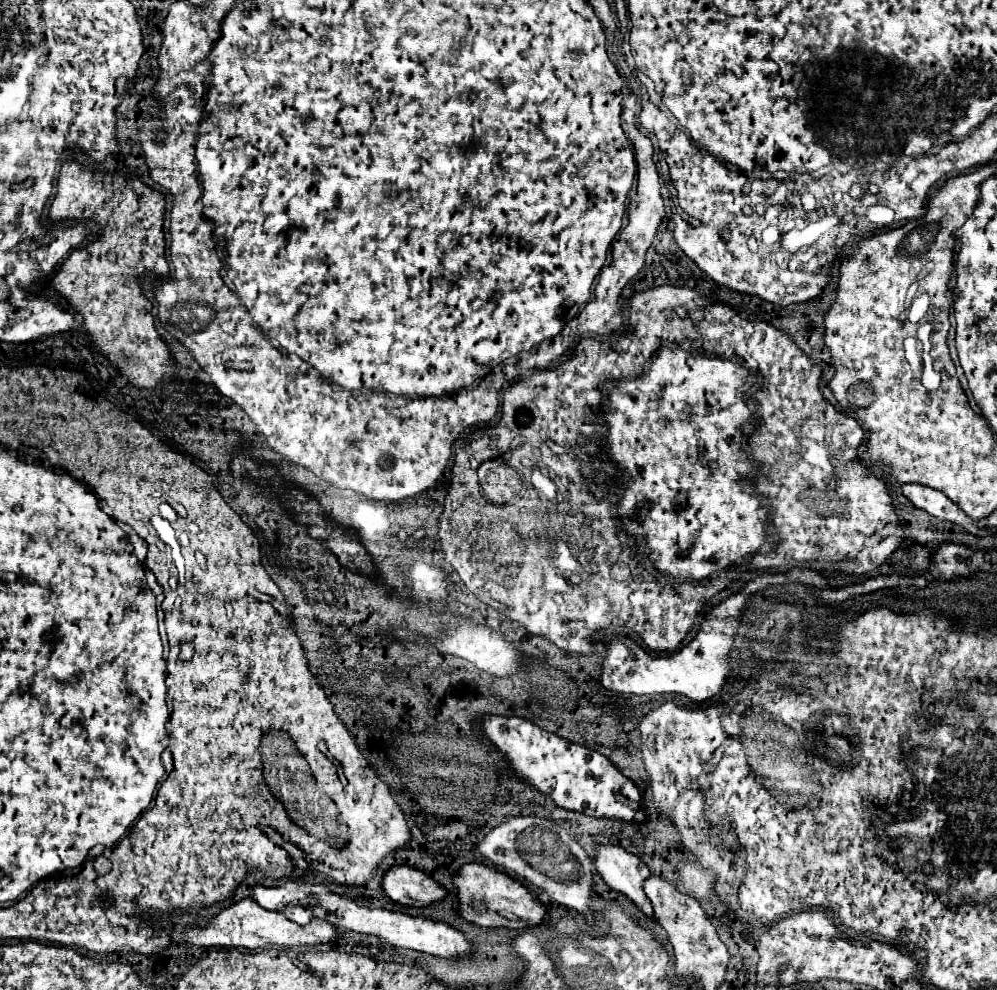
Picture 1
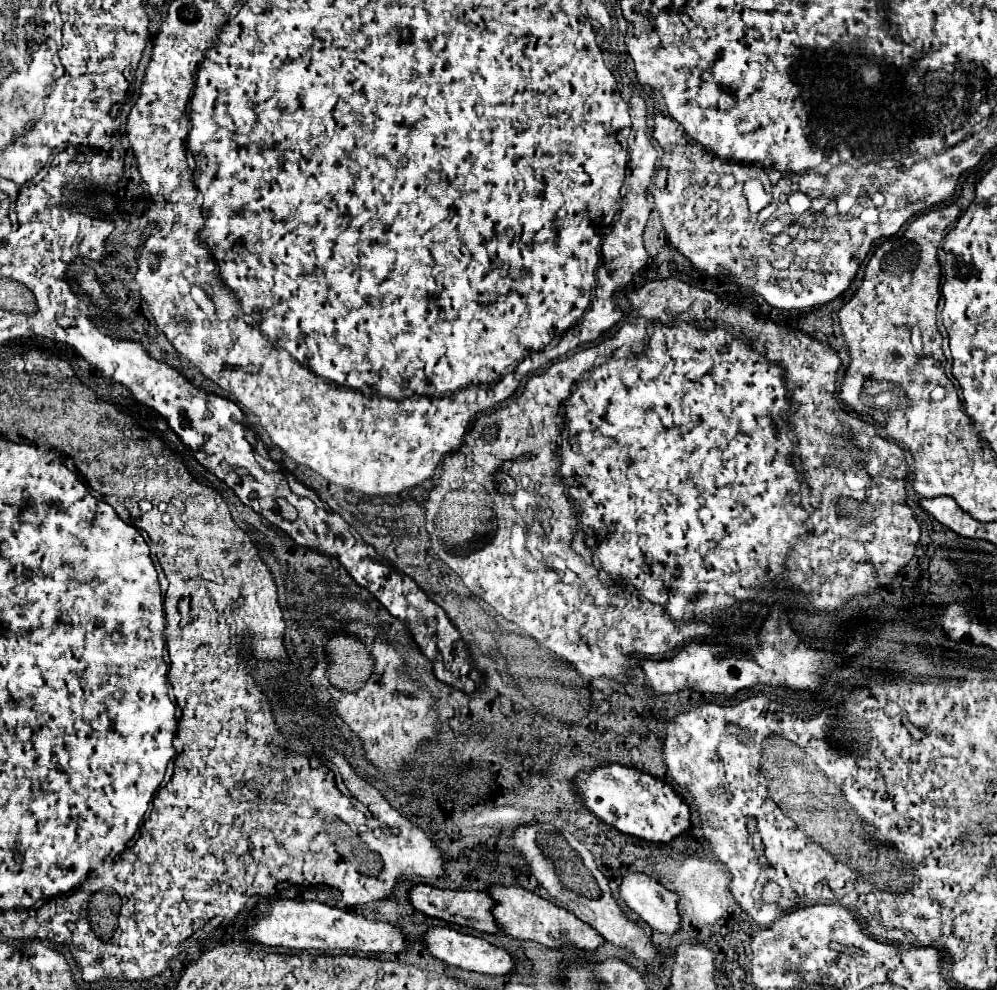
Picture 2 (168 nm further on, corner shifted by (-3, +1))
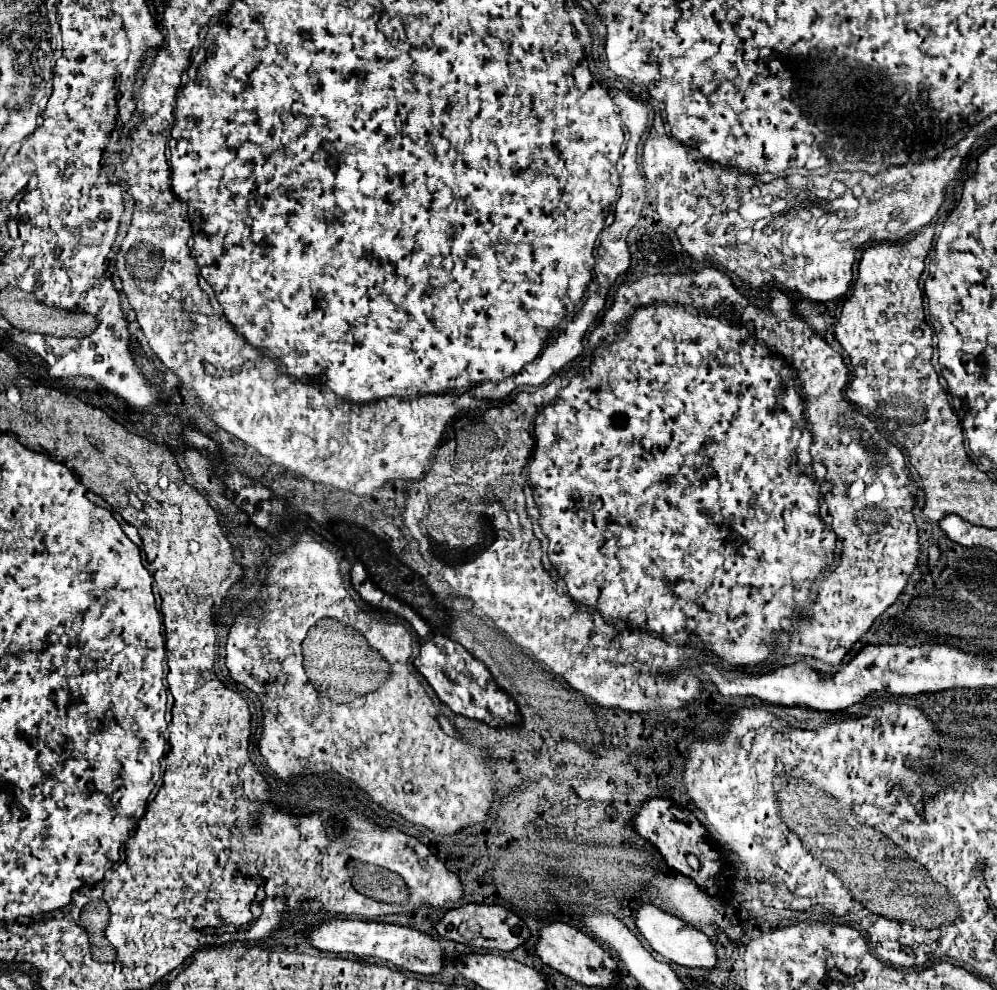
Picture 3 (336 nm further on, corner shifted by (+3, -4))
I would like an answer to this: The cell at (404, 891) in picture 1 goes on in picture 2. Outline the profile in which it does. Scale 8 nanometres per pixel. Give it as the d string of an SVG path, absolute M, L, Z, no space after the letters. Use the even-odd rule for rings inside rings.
M417 884L411 888L411 904L415 910L419 910L425 916L431 918L439 918L445 920L449 924L457 924L457 926L465 926L465 928L475 928L483 934L499 934L499 926L495 922L493 916L493 906L495 900L485 894L485 892L463 892L463 890L439 890L433 886L425 886L425 884Z

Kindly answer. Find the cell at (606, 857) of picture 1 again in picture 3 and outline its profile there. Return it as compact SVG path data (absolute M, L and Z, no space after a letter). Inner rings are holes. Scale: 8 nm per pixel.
M641 903L637 907L635 925L641 931L641 935L649 941L649 945L657 953L661 953L667 961L675 961L675 963L687 965L687 967L703 967L703 969L713 969L717 965L715 949L713 949L713 945L705 933L701 933L693 925L689 925L687 921L655 907L653 903Z

